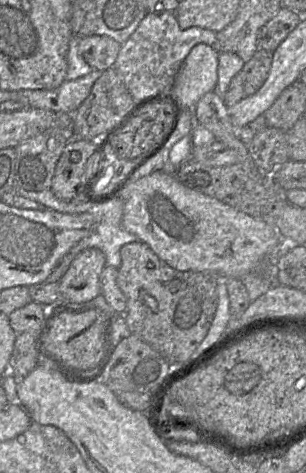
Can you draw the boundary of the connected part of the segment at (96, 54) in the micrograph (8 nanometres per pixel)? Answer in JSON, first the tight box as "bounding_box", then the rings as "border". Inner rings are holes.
{"bounding_box":[79,36,122,71],"border":[[[83,36],[79,42],[80,53],[95,70],[104,71],[114,67],[122,44],[109,36]]]}

